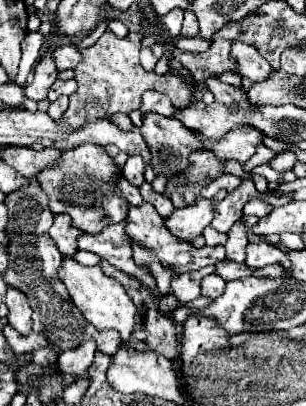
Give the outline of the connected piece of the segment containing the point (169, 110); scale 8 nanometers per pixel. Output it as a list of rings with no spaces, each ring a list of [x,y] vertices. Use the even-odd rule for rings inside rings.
[[[146,91],[142,97],[142,107],[140,111],[156,111],[160,115],[174,115],[174,107],[170,105],[170,99],[166,99],[162,93],[154,93],[154,91]]]

